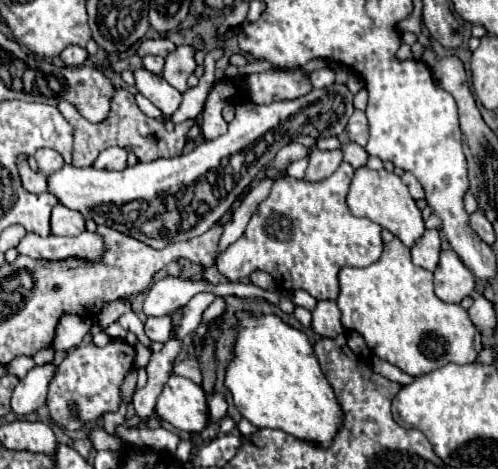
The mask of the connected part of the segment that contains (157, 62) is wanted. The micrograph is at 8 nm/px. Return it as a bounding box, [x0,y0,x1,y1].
[143,56,165,74]

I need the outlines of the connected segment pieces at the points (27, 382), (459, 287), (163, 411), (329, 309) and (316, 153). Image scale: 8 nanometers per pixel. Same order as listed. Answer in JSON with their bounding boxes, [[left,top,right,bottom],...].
[[11,362,55,414],[435,250,475,304],[155,374,209,434],[313,300,345,338],[305,148,343,182]]

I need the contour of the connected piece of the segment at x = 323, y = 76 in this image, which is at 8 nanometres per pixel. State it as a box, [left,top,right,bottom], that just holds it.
[311,68,335,88]

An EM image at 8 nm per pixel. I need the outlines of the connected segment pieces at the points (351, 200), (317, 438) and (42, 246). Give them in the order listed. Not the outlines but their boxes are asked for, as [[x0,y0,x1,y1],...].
[[347,166,425,248],[225,312,343,448],[19,230,107,264]]

